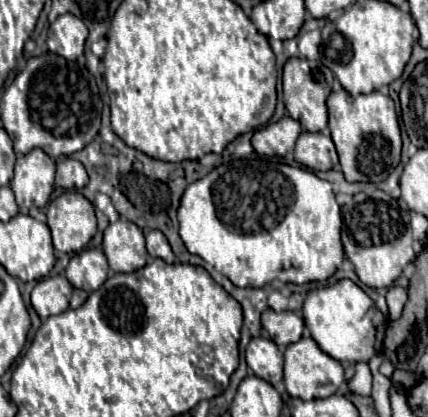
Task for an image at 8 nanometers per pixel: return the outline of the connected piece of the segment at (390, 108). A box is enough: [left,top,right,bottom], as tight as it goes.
[327,89,401,183]

